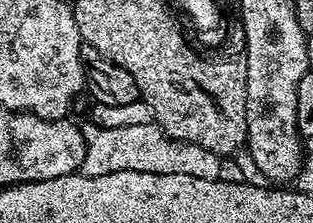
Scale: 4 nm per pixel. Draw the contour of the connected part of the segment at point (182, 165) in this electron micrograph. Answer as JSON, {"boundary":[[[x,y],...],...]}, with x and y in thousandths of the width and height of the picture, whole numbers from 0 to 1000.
{"boundary":[[[495,543],[415,570],[307,574],[275,619],[275,700],[252,776],[275,789],[351,789],[351,771],[492,771],[495,780],[604,780],[636,798],[681,794],[684,762],[652,731],[655,677],[540,619]]]}

